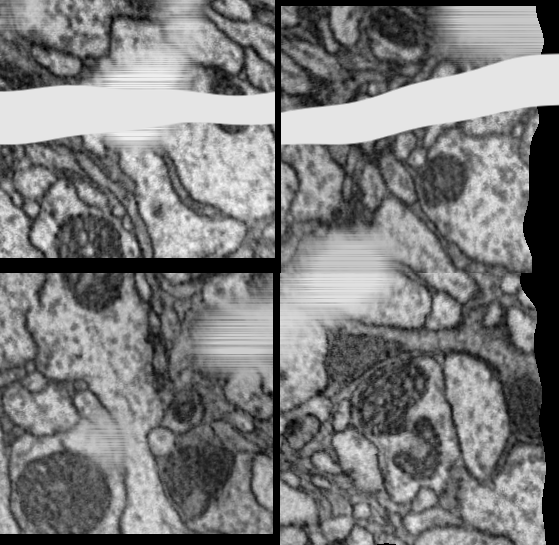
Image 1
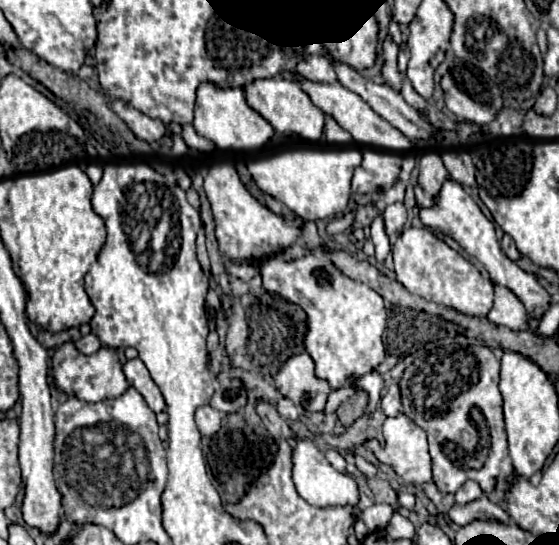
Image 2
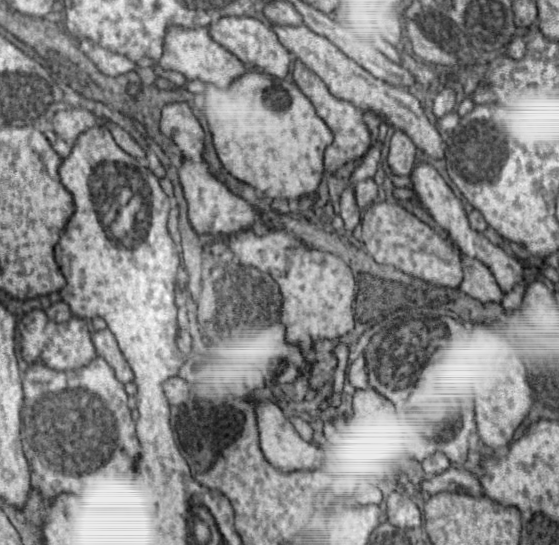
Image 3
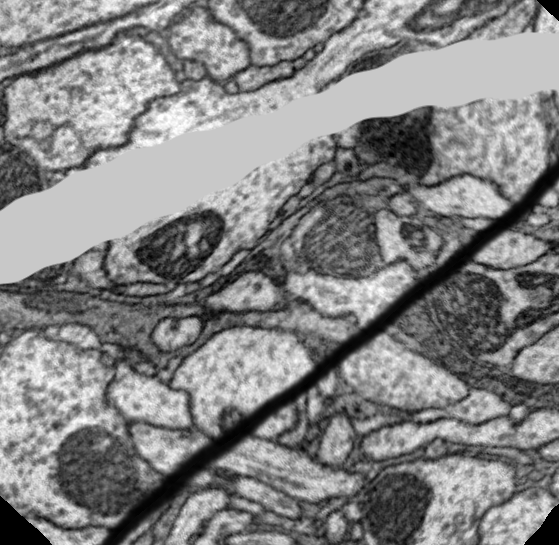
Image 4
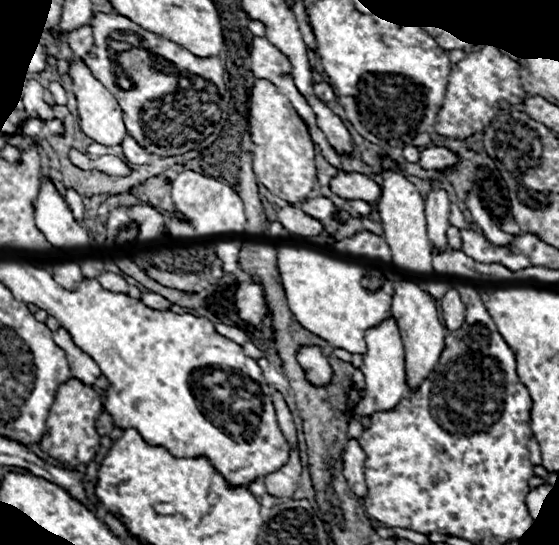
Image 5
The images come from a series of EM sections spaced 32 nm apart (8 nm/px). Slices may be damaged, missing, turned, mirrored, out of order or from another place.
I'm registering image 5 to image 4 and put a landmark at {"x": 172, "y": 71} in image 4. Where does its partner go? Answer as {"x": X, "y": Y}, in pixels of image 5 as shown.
{"x": 113, "y": 443}

